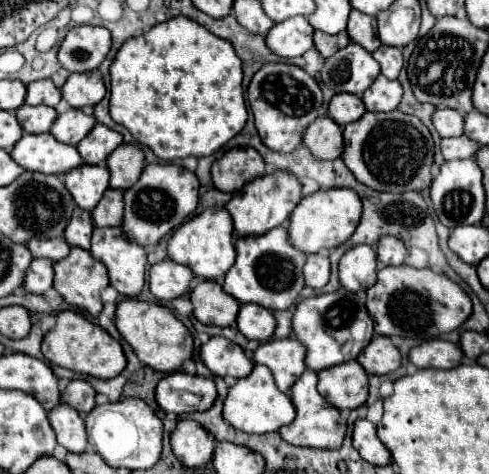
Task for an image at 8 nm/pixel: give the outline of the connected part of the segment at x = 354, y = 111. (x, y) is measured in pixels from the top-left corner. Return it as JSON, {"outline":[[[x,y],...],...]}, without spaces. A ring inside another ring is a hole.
{"outline":[[[338,93],[332,97],[330,105],[328,105],[328,115],[340,125],[346,127],[348,123],[356,121],[362,117],[362,113],[366,111],[366,107],[362,105],[362,99],[350,93]]]}

